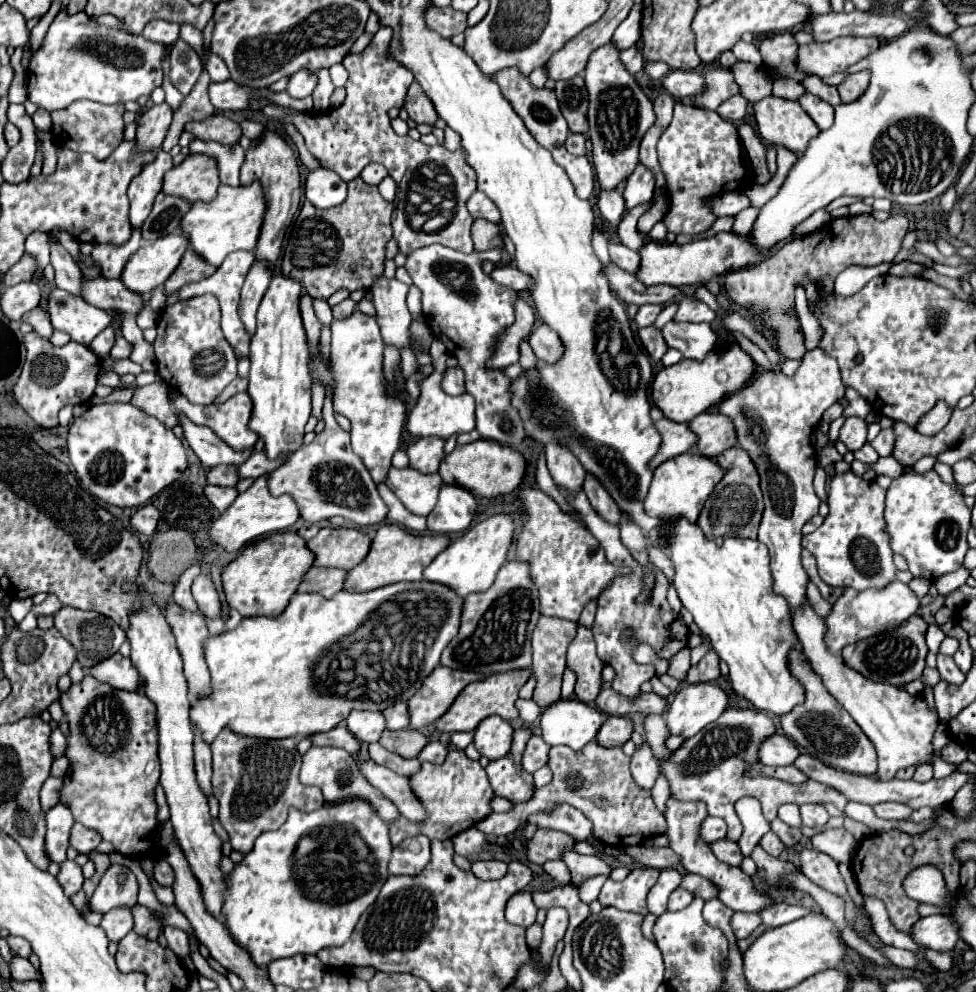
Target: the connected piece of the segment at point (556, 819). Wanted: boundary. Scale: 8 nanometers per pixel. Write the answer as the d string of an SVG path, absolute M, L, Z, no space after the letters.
M563 804L557 806L551 814L533 814L529 816L529 822L535 826L545 826L545 828L555 828L561 832L567 832L571 836L577 836L577 840L589 840L595 838L593 834L593 824L585 818L583 812L577 808Z

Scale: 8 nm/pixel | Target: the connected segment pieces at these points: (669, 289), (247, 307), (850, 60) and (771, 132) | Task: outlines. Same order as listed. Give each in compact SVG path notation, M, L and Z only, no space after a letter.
M607 264L603 266L603 274L609 280L609 286L615 296L619 296L621 302L625 304L669 304L673 300L681 300L685 294L681 288L675 286L655 286L647 288L645 284L639 284L633 274L623 272L617 264Z
M255 262L245 278L245 284L241 290L241 302L239 302L239 316L243 320L245 330L251 336L255 334L255 314L263 294L269 288L269 282L271 282L271 270L267 262Z
M875 36L869 38L835 38L831 42L813 42L799 48L799 68L819 78L835 72L847 72L847 68L861 58L873 54L881 46Z
M767 96L755 102L755 118L759 136L765 142L787 146L797 154L801 154L809 140L819 134L819 128L811 116L799 102L793 100Z

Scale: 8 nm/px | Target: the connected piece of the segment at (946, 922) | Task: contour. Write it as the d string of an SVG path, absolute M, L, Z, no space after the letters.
M927 916L915 924L911 938L921 948L953 950L959 942L959 924L951 916Z

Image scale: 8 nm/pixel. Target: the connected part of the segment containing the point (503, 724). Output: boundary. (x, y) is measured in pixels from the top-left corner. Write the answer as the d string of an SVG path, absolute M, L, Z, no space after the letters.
M489 716L477 726L473 744L477 746L481 756L497 760L509 754L511 740L513 740L511 724L499 716Z

